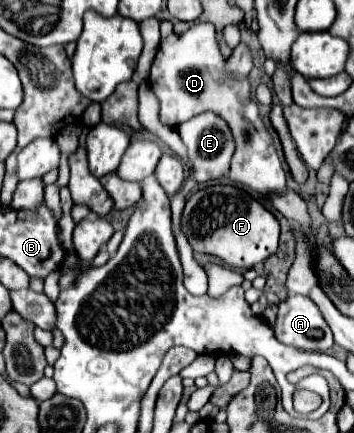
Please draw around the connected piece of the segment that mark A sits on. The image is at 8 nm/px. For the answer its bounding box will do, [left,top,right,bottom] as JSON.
[274,294,334,352]

